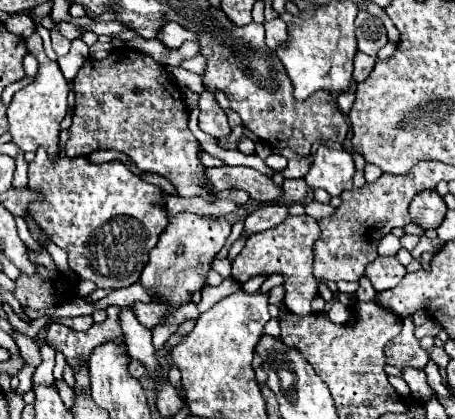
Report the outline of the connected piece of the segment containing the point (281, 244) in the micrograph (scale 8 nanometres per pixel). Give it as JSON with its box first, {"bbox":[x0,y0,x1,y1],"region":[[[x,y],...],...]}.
{"bbox":[232,215,320,315],"region":[[[308,215],[286,217],[280,225],[270,227],[260,235],[252,235],[244,249],[232,263],[232,277],[238,283],[246,283],[256,273],[282,273],[286,283],[286,307],[296,315],[310,315],[312,313],[312,299],[318,295],[318,281],[312,275],[312,243],[320,237],[320,229],[316,219]]]}

